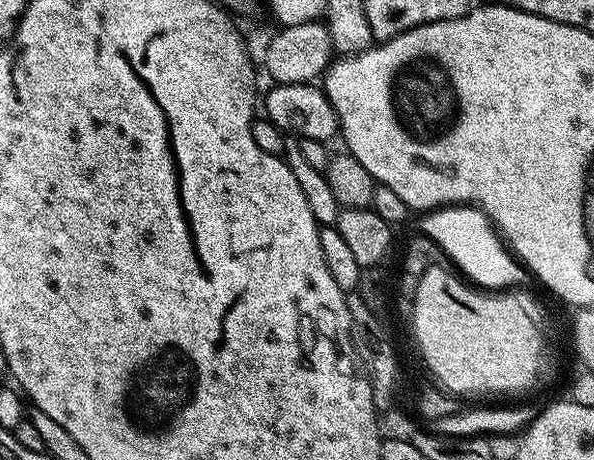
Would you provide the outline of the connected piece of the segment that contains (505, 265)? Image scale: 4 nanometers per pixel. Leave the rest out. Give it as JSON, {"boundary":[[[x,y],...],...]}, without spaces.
{"boundary":[[[446,206],[423,216],[419,231],[435,241],[475,285],[486,290],[504,290],[507,289],[504,287],[523,280],[525,267],[511,256],[490,218],[481,209],[474,206]]]}

